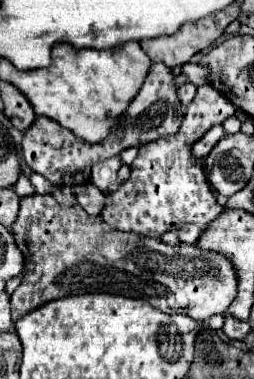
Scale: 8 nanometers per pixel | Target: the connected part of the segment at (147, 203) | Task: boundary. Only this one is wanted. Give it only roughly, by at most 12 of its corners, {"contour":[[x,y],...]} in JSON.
{"contour":[[199,86],[179,132],[139,148],[103,222],[157,238],[219,208],[191,148],[237,108]]}

